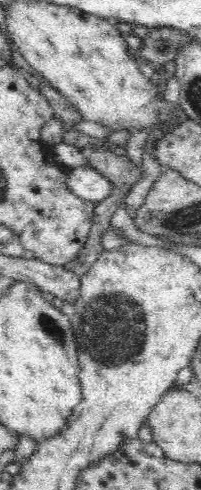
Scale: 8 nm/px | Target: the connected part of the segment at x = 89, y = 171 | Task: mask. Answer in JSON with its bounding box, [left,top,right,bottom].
[66,166,111,202]

